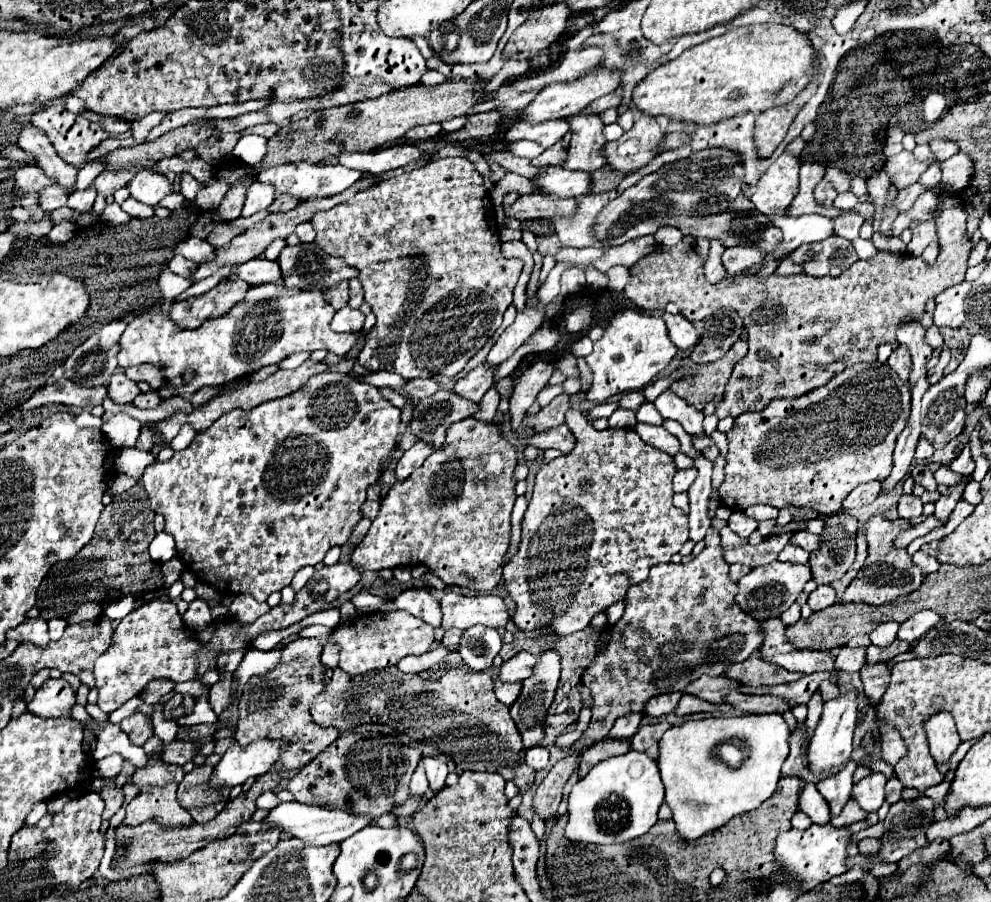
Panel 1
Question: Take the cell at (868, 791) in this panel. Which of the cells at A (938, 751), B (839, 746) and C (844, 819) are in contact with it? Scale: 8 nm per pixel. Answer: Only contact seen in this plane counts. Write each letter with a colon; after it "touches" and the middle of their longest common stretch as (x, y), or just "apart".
A: apart
B: apart
C: touches (859, 805)

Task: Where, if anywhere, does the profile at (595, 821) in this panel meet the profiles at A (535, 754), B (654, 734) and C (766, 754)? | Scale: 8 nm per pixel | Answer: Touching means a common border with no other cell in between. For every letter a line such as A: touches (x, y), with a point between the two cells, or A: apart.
A: apart
B: touches (644, 752)
C: touches (661, 779)

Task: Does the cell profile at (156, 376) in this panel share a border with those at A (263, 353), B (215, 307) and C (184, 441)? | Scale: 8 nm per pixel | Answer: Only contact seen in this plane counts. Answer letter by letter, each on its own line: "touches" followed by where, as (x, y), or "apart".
A: touches (153, 365)
B: apart
C: apart

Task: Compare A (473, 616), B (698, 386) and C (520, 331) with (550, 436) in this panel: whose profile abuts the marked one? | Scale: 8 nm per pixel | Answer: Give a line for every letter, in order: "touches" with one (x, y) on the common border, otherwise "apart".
A: apart
B: apart
C: apart

